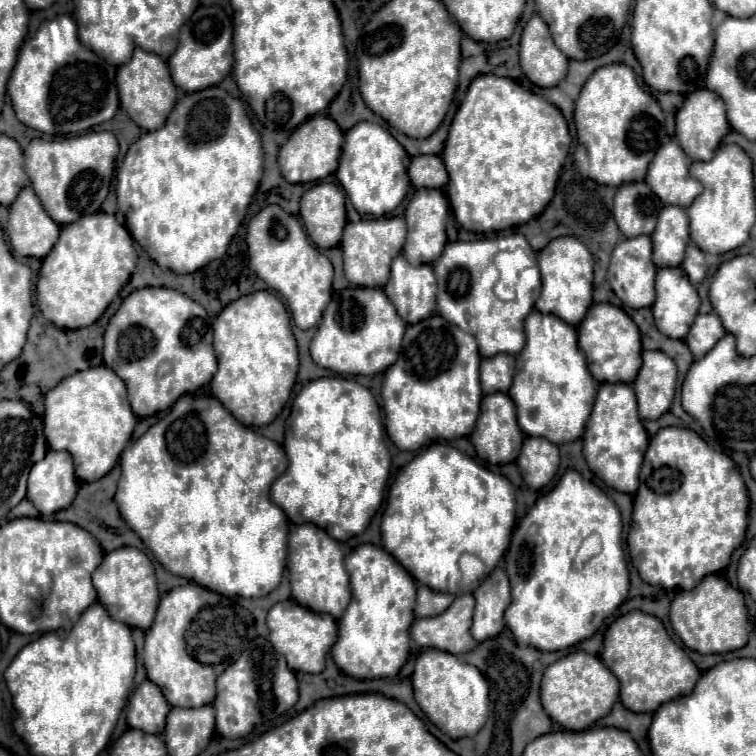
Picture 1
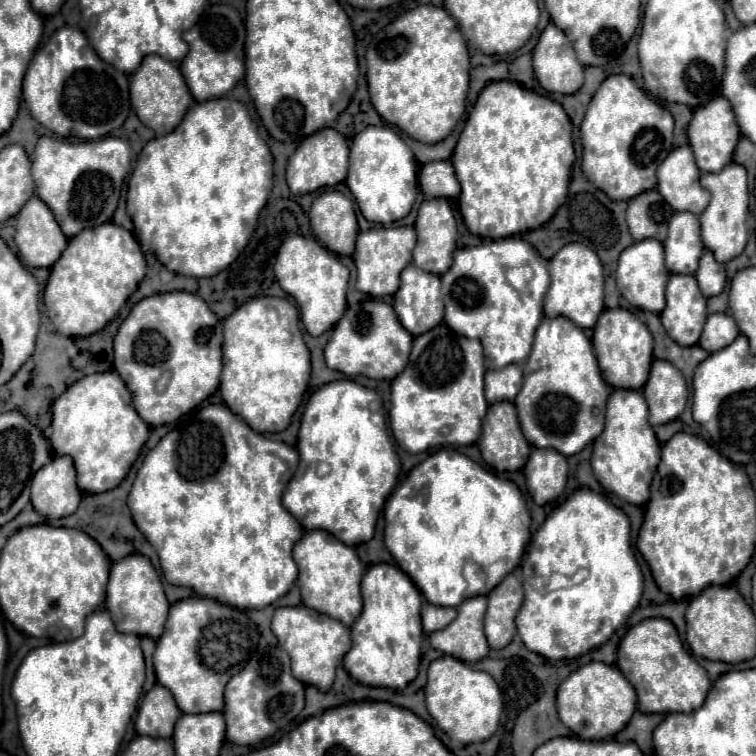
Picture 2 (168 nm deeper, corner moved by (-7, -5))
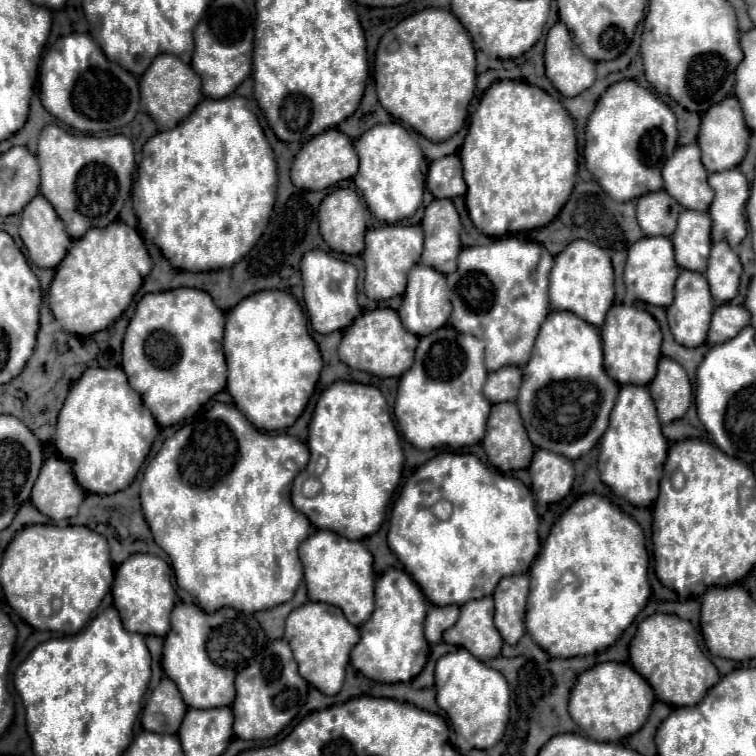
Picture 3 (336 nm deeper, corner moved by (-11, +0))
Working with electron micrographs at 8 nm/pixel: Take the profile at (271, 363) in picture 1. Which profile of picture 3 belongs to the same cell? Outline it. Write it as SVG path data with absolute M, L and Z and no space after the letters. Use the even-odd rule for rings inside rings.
M263 290L243 298L227 314L225 324L225 342L223 342L227 366L231 360L231 374L227 378L227 390L235 400L235 406L247 416L247 420L259 430L283 430L295 424L301 416L309 396L315 390L323 360L315 340L309 336L307 316L299 302L283 290Z

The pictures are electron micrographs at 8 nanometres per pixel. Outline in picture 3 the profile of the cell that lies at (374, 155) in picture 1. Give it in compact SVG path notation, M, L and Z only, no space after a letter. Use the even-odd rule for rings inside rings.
M397 122L377 124L355 140L355 152L359 156L359 172L353 182L361 190L371 214L389 224L411 218L421 206L429 166L415 138Z

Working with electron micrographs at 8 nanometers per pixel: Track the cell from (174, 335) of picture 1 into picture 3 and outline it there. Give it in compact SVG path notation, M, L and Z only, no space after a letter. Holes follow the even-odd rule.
M175 288L175 290L165 290L165 292L155 292L155 294L145 294L139 302L137 302L137 310L135 310L135 316L131 318L129 326L127 326L127 332L125 332L125 338L123 338L123 370L129 378L129 384L131 388L141 396L143 404L151 410L151 414L155 416L155 420L159 422L159 426L173 426L173 424L179 424L187 418L191 418L213 394L221 392L225 388L225 382L227 382L227 364L225 364L225 356L223 356L223 326L225 326L225 312L219 310L211 296L203 290L195 290L195 288Z

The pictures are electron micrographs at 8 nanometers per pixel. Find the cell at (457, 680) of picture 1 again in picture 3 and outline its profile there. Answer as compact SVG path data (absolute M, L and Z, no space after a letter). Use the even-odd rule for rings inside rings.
M459 648L457 652L449 652L437 660L435 688L439 708L449 716L453 730L469 744L485 750L503 738L509 720L509 686L503 674L491 670L473 654Z

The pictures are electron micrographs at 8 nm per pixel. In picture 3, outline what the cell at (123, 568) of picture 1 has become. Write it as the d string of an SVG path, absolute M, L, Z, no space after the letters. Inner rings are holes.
M131 554L123 564L117 566L113 582L113 604L119 610L125 630L139 634L165 636L169 630L169 614L175 604L175 590L171 586L169 566L159 556Z

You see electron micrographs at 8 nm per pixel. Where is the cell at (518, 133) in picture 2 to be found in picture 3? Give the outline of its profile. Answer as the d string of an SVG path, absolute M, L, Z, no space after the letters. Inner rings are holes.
M497 80L471 116L459 158L467 182L465 206L479 232L505 236L535 230L559 214L575 186L575 122L545 90L521 80Z

